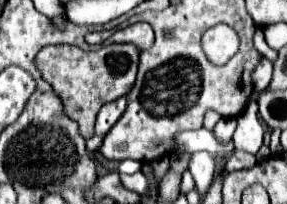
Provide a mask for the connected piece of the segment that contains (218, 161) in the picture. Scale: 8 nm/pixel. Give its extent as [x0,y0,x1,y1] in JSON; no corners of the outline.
[179,128,235,176]

